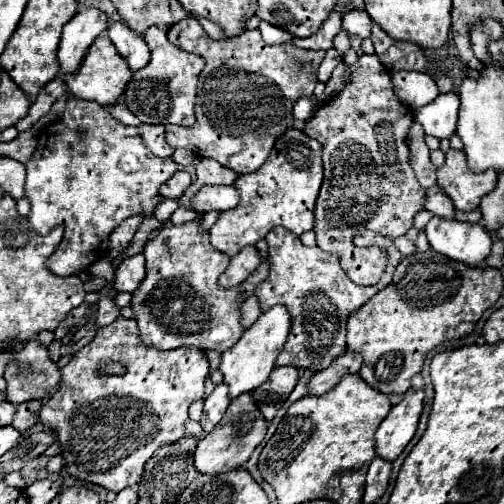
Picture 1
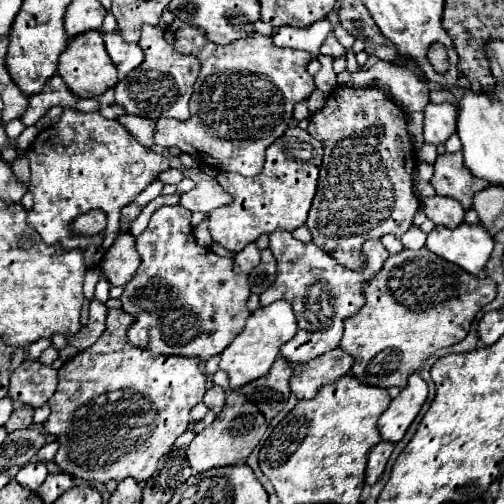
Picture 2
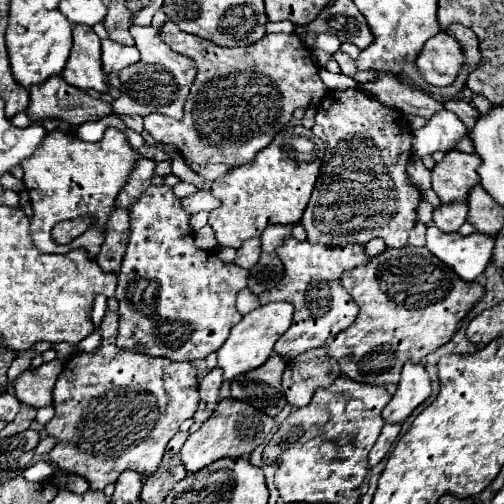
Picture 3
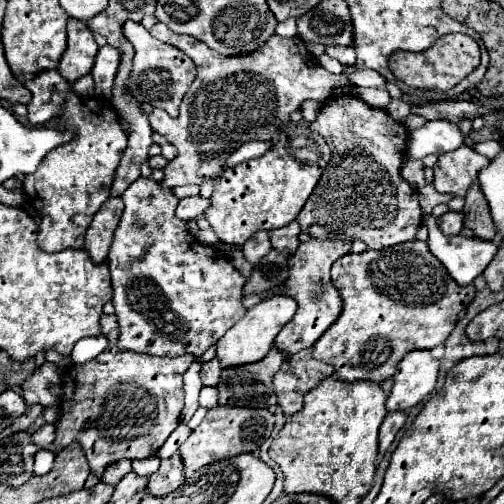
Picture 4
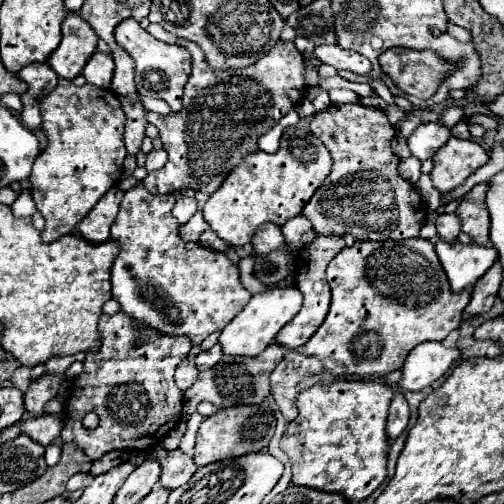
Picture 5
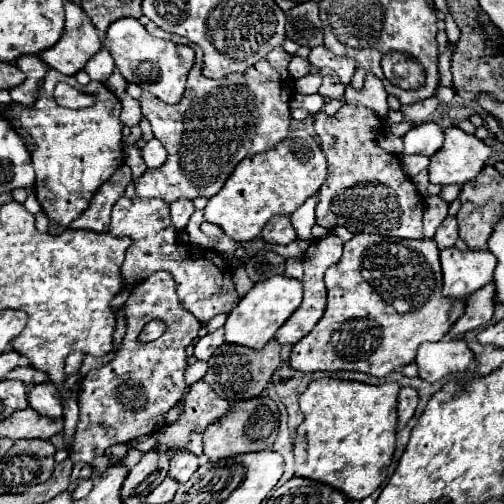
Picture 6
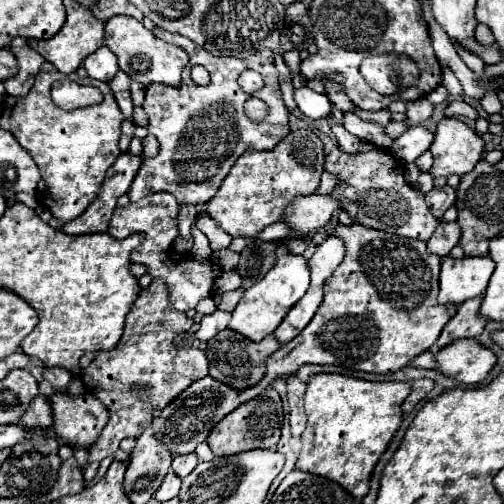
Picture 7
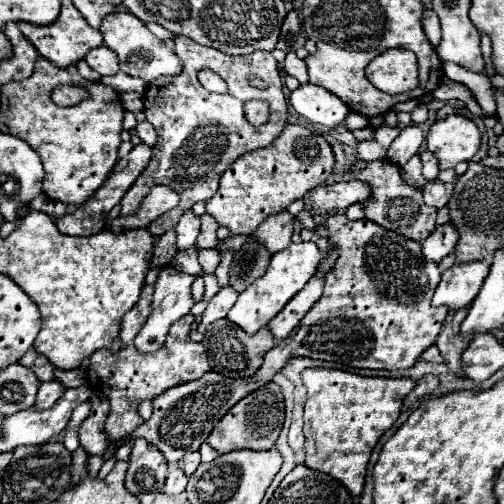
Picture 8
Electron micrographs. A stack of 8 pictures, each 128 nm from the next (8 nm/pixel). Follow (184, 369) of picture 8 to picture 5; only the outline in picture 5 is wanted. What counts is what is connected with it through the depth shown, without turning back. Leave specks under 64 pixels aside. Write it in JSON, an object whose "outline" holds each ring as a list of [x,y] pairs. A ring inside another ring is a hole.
{"outline":[[[122,312],[114,316],[102,314],[98,324],[112,326],[104,328],[102,332],[104,346],[108,340],[112,340],[112,344],[116,344],[114,350],[148,350],[148,354],[136,358],[136,368],[116,370],[110,374],[102,374],[102,370],[96,370],[96,366],[92,366],[92,374],[88,374],[84,360],[84,372],[72,382],[72,396],[64,404],[66,424],[60,438],[62,442],[78,444],[92,462],[112,450],[150,450],[158,446],[158,440],[162,440],[166,432],[178,424],[184,394],[174,382],[174,370],[192,348],[188,338],[170,338],[146,328],[144,336],[140,338],[138,328]],[[136,342],[140,342],[140,346],[136,346]],[[88,412],[96,412],[100,416],[100,426],[96,430],[86,430],[82,426],[82,418]]]}

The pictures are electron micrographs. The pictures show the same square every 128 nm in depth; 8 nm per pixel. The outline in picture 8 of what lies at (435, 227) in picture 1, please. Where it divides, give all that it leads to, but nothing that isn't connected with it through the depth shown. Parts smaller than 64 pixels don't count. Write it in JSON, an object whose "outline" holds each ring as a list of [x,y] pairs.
{"outline":[[[468,262],[454,264],[442,272],[442,280],[434,292],[432,306],[448,306],[450,310],[460,310],[472,304],[478,296],[484,278],[490,272],[488,262]]]}

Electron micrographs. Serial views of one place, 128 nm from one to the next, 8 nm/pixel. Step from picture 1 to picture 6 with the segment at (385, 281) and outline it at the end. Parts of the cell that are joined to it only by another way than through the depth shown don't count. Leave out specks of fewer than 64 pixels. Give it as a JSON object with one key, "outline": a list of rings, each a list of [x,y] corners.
{"outline":[[[328,234],[324,240],[314,240],[308,250],[302,256],[302,264],[304,264],[304,300],[300,304],[300,308],[286,320],[284,326],[280,326],[280,330],[276,332],[276,340],[280,344],[296,344],[300,342],[322,318],[324,310],[326,310],[326,286],[324,286],[324,272],[328,266],[332,266],[334,262],[338,262],[342,256],[342,240],[336,234]]]}

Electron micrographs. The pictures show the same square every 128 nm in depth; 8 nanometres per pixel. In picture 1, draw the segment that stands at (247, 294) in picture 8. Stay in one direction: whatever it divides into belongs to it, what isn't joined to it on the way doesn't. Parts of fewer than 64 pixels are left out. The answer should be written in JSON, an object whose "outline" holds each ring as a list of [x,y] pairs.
{"outline":[[[276,306],[264,312],[230,350],[222,352],[220,372],[224,376],[224,384],[230,388],[230,398],[238,398],[244,392],[252,392],[254,388],[258,388],[268,380],[278,354],[284,348],[288,332],[290,332],[288,310],[284,306]]]}

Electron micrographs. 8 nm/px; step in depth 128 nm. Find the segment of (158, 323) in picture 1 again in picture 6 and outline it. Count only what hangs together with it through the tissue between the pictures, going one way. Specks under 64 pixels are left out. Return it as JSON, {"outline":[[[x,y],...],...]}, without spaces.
{"outline":[[[122,196],[112,208],[110,234],[128,236],[132,240],[126,250],[126,260],[120,268],[124,288],[144,282],[152,272],[166,270],[176,282],[176,294],[182,308],[192,312],[202,326],[206,326],[216,314],[230,314],[240,302],[236,284],[232,282],[230,264],[212,250],[200,250],[188,244],[180,244],[178,230],[170,220],[170,204],[160,198],[126,198]]]}

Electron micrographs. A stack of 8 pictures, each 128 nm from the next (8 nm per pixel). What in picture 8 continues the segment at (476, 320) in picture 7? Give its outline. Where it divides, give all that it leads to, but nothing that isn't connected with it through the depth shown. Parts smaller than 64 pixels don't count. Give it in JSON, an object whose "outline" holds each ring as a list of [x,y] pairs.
{"outline":[[[468,308],[456,310],[456,312],[446,320],[440,336],[436,338],[436,346],[438,346],[440,354],[444,356],[448,368],[450,368],[454,374],[458,374],[458,376],[464,376],[464,374],[462,374],[462,368],[460,368],[460,356],[462,356],[464,348],[466,348],[468,342],[470,342],[468,336],[462,336],[462,334],[460,334],[460,324],[462,324],[462,320],[466,318],[466,314],[468,314]]]}

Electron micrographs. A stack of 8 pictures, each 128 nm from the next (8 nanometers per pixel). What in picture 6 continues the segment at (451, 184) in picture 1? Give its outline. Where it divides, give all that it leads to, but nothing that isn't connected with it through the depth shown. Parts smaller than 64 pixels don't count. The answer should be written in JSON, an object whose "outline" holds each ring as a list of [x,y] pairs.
{"outline":[[[456,126],[444,130],[444,138],[444,146],[430,158],[430,182],[462,186],[474,180],[490,158],[490,146],[476,136],[460,132]]]}

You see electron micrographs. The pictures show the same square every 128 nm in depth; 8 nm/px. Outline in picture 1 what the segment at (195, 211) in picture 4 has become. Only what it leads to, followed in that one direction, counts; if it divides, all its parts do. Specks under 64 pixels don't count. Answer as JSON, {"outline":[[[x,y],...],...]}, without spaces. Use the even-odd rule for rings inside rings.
{"outline":[[[204,186],[194,198],[194,210],[212,212],[212,210],[232,210],[238,204],[238,190],[234,186]],[[164,200],[164,202],[156,208],[156,218],[158,218],[160,222],[168,222],[176,208],[178,208],[178,200]]]}

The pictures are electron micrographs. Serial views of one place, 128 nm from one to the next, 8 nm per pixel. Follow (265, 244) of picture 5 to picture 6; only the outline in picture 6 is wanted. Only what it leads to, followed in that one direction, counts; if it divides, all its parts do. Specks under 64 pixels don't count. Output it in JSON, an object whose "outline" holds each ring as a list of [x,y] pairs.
{"outline":[[[274,216],[264,228],[262,228],[262,238],[268,244],[290,244],[296,240],[296,232],[290,224],[290,218],[286,216]]]}

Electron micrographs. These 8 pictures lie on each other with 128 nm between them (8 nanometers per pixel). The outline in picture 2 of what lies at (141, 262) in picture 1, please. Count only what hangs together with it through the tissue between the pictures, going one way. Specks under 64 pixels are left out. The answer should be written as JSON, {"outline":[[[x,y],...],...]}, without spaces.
{"outline":[[[130,232],[120,234],[106,252],[100,270],[112,282],[112,286],[124,286],[136,274],[140,266],[140,254],[134,248],[134,236]]]}

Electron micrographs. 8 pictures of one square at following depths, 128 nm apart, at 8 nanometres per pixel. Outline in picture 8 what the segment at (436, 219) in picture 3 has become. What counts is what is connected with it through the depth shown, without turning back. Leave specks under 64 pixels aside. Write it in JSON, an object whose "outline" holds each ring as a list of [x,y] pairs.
{"outline":[[[452,224],[438,226],[424,242],[422,242],[422,254],[426,260],[440,262],[444,256],[448,256],[458,240],[458,232]]]}

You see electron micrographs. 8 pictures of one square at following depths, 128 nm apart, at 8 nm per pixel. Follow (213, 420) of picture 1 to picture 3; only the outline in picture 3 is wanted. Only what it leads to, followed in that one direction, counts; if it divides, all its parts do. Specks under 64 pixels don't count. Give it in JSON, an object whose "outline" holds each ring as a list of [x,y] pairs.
{"outline":[[[220,368],[210,370],[210,372],[204,376],[204,380],[200,382],[200,398],[208,404],[208,408],[214,408],[214,406],[220,402],[218,390],[220,390],[222,382],[224,382],[224,378],[222,378]]]}

